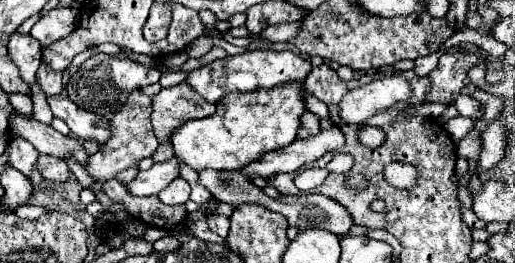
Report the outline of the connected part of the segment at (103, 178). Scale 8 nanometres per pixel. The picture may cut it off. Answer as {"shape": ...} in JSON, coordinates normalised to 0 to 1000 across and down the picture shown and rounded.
{"shape":[[[274,342],[254,350],[247,388],[239,395],[239,411],[219,441],[219,517],[188,586],[173,593],[173,624],[161,631],[165,654],[173,669],[181,669],[188,692],[208,692],[219,669],[227,669],[231,654],[239,654],[254,631],[266,631],[274,601],[293,593],[309,548],[297,510],[289,449],[293,449],[293,373],[282,365]]]}

